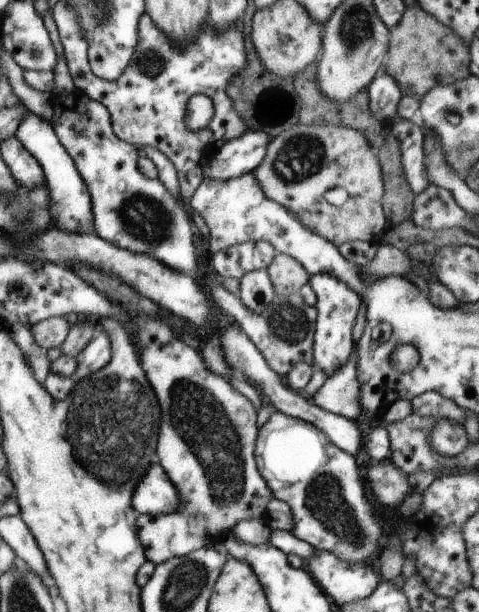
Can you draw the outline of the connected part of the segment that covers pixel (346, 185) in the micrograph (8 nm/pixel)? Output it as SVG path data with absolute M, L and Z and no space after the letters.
M291 126L269 140L265 158L253 174L269 200L285 206L305 228L319 234L323 240L329 240L335 244L335 248L345 242L369 242L373 246L385 242L383 236L389 224L381 206L385 192L383 172L375 150L371 150L367 138L361 132L337 126Z

